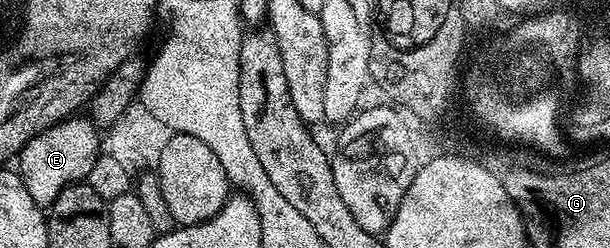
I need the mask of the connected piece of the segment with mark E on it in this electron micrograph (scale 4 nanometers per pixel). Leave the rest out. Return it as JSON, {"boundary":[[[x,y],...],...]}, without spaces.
{"boundary":[[[72,115],[49,126],[25,143],[17,155],[17,172],[37,204],[51,206],[61,191],[82,182],[91,174],[93,163],[101,156],[101,144],[92,132],[95,124],[90,116]]]}

